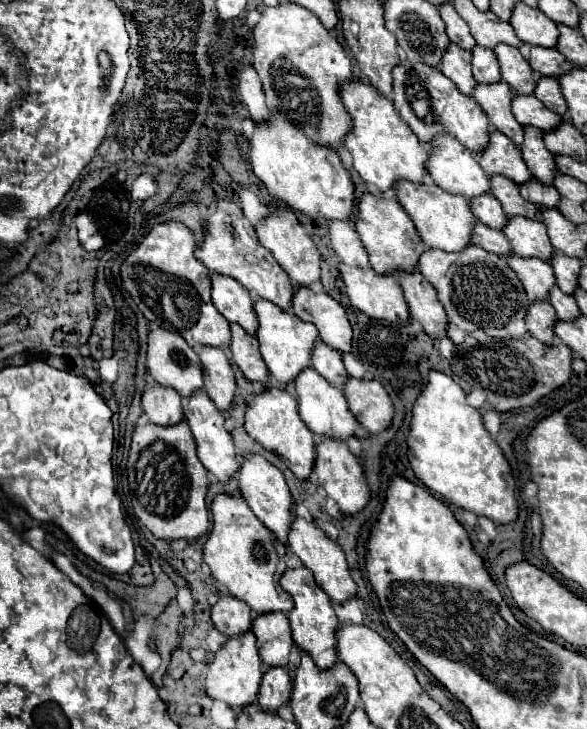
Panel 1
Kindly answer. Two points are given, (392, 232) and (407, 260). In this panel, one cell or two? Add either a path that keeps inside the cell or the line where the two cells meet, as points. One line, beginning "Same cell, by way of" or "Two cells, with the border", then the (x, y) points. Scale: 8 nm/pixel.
Same cell, by way of (401, 247)

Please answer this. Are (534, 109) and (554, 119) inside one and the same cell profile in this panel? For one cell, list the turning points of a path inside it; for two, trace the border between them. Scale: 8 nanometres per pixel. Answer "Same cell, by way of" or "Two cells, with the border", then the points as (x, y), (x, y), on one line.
Same cell, by way of (544, 119)

